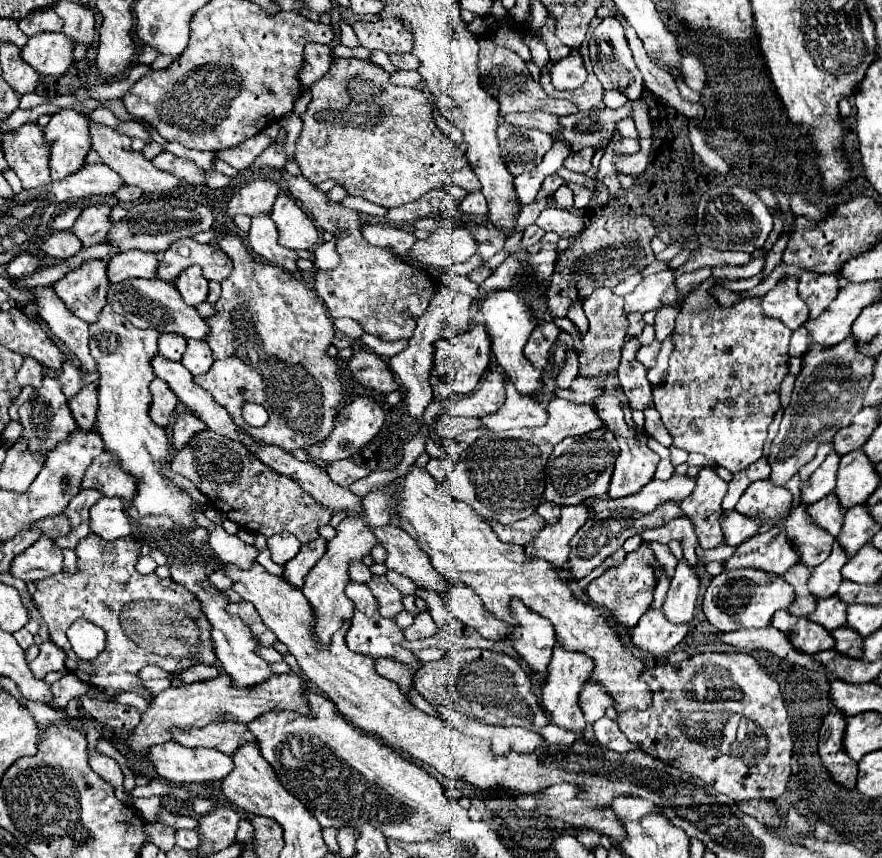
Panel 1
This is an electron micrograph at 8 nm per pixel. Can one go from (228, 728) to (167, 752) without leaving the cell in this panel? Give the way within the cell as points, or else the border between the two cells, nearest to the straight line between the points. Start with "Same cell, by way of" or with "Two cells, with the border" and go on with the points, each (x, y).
Two cells, with the border (173, 740), (177, 741), (180, 745), (185, 745), (186, 747), (212, 748), (232, 756)

